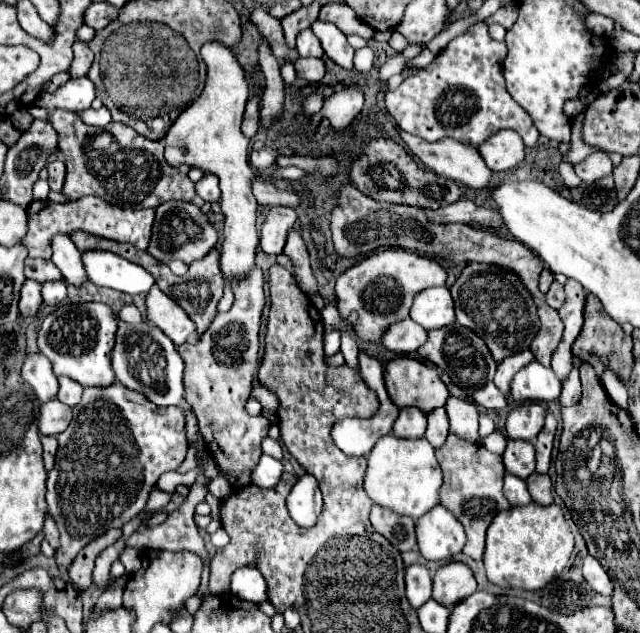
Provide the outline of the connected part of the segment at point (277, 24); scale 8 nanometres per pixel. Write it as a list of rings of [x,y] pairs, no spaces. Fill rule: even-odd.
[[[255,9],[251,13],[251,21],[257,25],[257,29],[267,37],[269,45],[271,45],[271,51],[273,55],[279,59],[279,61],[289,61],[289,63],[295,63],[297,57],[295,57],[295,51],[289,51],[289,47],[285,47],[285,35],[283,35],[283,29],[281,29],[281,21],[271,17],[265,9]]]

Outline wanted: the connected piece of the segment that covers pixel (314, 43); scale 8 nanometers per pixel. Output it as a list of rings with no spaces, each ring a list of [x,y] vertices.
[[[305,29],[299,33],[297,51],[301,57],[323,57],[323,47],[311,29]]]

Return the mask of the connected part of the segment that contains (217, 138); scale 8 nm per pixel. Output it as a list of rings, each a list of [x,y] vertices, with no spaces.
[[[205,43],[201,49],[203,61],[207,63],[207,85],[203,93],[173,121],[165,135],[165,159],[171,167],[197,167],[209,171],[221,181],[221,211],[225,215],[225,241],[221,245],[221,271],[225,281],[231,283],[249,273],[255,265],[255,249],[259,235],[255,229],[257,199],[251,193],[251,181],[257,177],[249,163],[249,145],[241,133],[241,119],[245,103],[249,99],[249,81],[245,71],[239,67],[233,51],[221,43]]]

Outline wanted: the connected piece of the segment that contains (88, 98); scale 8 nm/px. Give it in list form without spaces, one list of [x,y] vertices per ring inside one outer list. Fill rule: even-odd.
[[[79,77],[67,81],[63,87],[59,87],[55,93],[41,93],[35,101],[35,105],[53,109],[61,107],[67,111],[87,109],[91,107],[91,101],[95,99],[95,85],[89,77]]]

